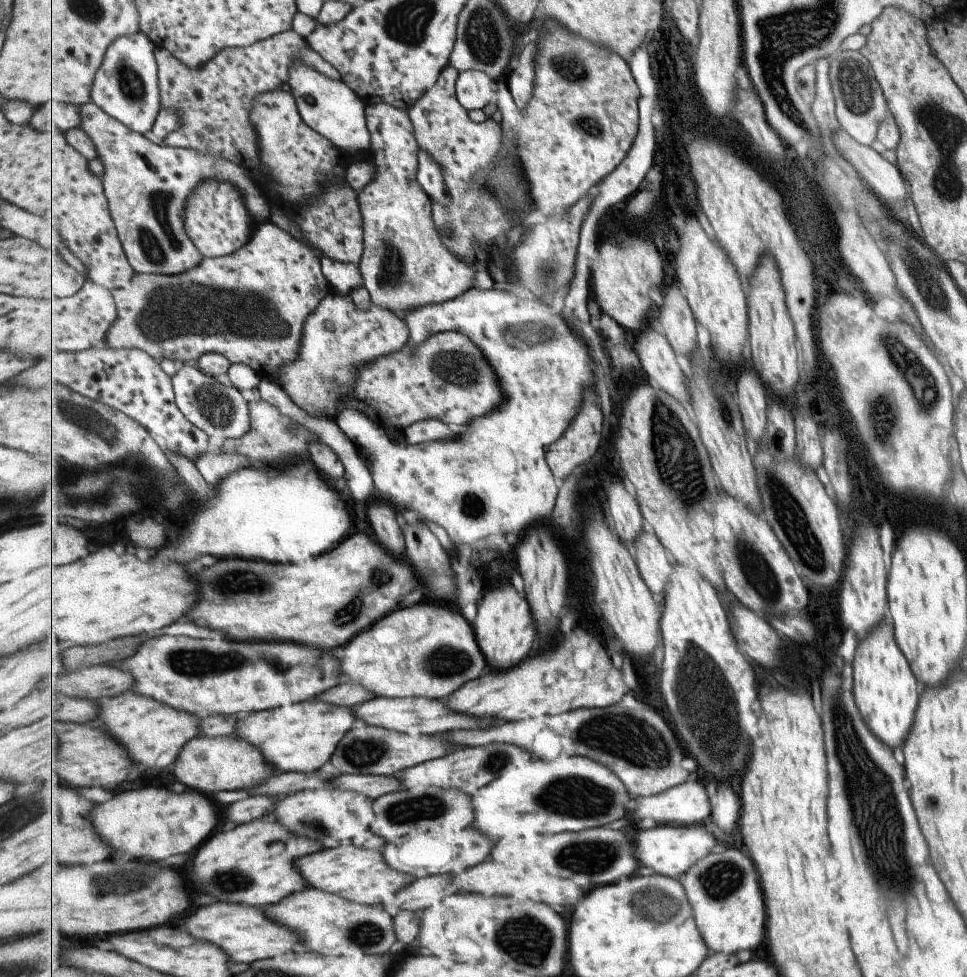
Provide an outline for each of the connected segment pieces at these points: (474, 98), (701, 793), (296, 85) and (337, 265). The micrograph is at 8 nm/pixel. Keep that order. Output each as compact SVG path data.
M468 70L460 72L456 82L457 98L467 110L484 110L494 105L498 86L486 72Z
M696 779L652 797L637 797L637 801L638 807L630 817L655 818L659 825L701 825L711 818L711 798Z
M298 59L290 70L287 90L296 96L304 121L343 152L371 149L372 138L367 126L365 104L345 81L333 80Z
M321 255L322 270L326 279L331 284L334 293L350 294L356 288L363 286L363 275L359 265L342 263L327 255Z

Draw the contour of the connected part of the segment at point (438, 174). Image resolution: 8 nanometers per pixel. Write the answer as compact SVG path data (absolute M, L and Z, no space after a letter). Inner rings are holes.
M420 151L420 168L418 169L418 181L424 191L432 200L432 208L435 205L446 204L445 177L441 165L437 163L427 151Z

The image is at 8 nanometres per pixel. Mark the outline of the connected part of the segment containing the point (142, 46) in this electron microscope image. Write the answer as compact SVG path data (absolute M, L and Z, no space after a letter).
M139 31L117 37L104 56L104 64L96 74L91 102L138 133L151 131L162 111L160 67L156 59L156 43Z

